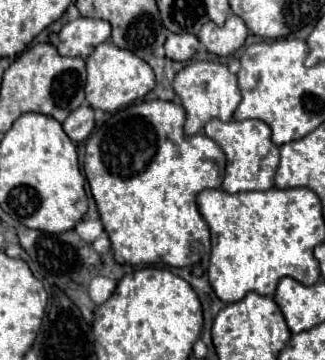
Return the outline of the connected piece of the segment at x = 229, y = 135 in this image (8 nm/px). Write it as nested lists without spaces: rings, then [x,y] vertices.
[[[210,119],[204,127],[204,133],[214,139],[226,153],[226,177],[222,189],[228,193],[240,191],[266,191],[274,187],[274,175],[280,161],[280,147],[272,143],[270,127],[260,119],[246,121],[220,121]]]

